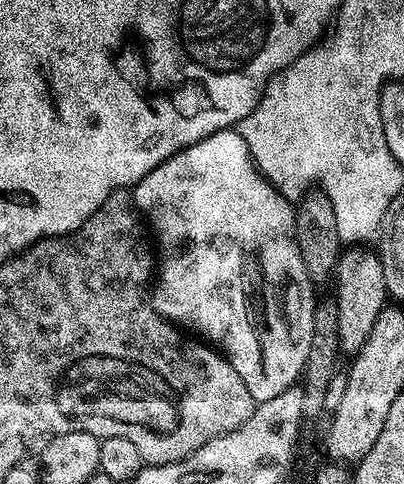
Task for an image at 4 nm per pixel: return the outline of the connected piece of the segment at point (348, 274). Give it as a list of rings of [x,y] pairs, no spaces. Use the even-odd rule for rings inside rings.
[[[353,245],[346,248],[337,263],[335,279],[338,285],[335,300],[338,305],[339,348],[342,354],[352,357],[357,354],[367,341],[375,320],[387,305],[388,291],[386,278],[383,274],[380,256],[371,248]]]

